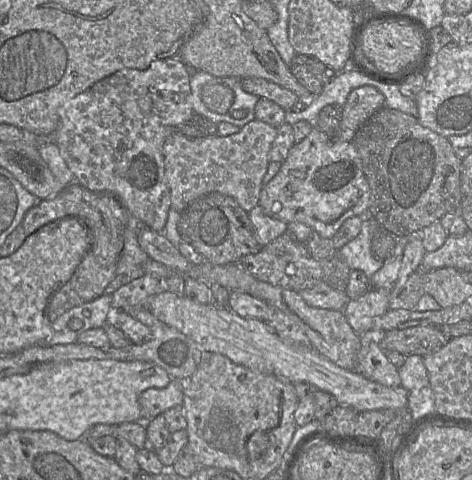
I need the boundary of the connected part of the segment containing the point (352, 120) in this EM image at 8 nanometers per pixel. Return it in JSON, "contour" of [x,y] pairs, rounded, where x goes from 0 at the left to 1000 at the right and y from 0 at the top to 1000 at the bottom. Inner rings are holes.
{"contour":[[[773,177],[746,188],[725,223],[718,288],[746,296],[763,263],[811,223],[816,202],[799,183]]]}

